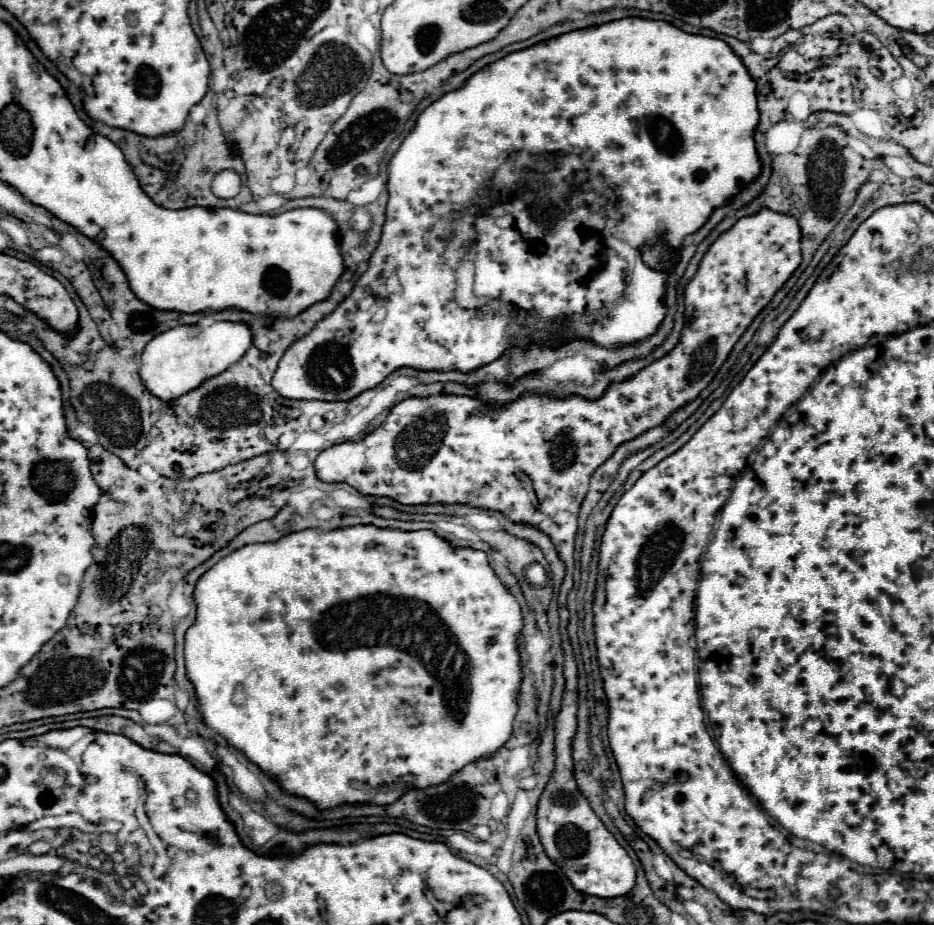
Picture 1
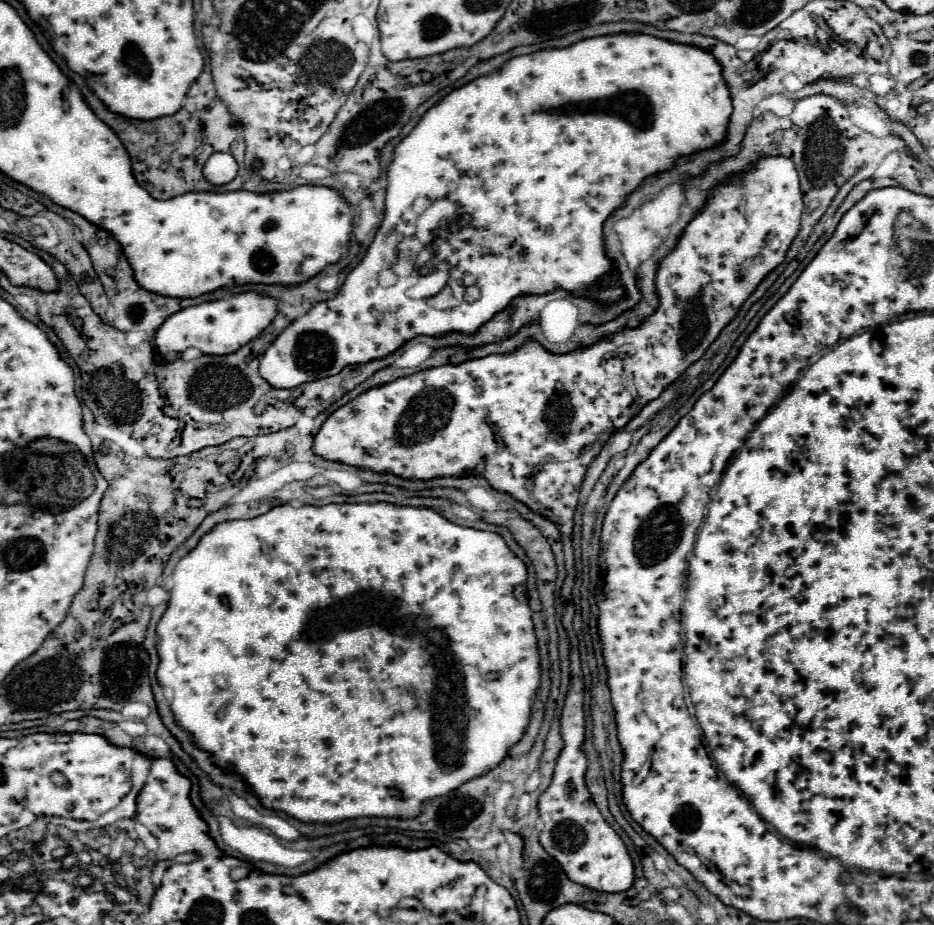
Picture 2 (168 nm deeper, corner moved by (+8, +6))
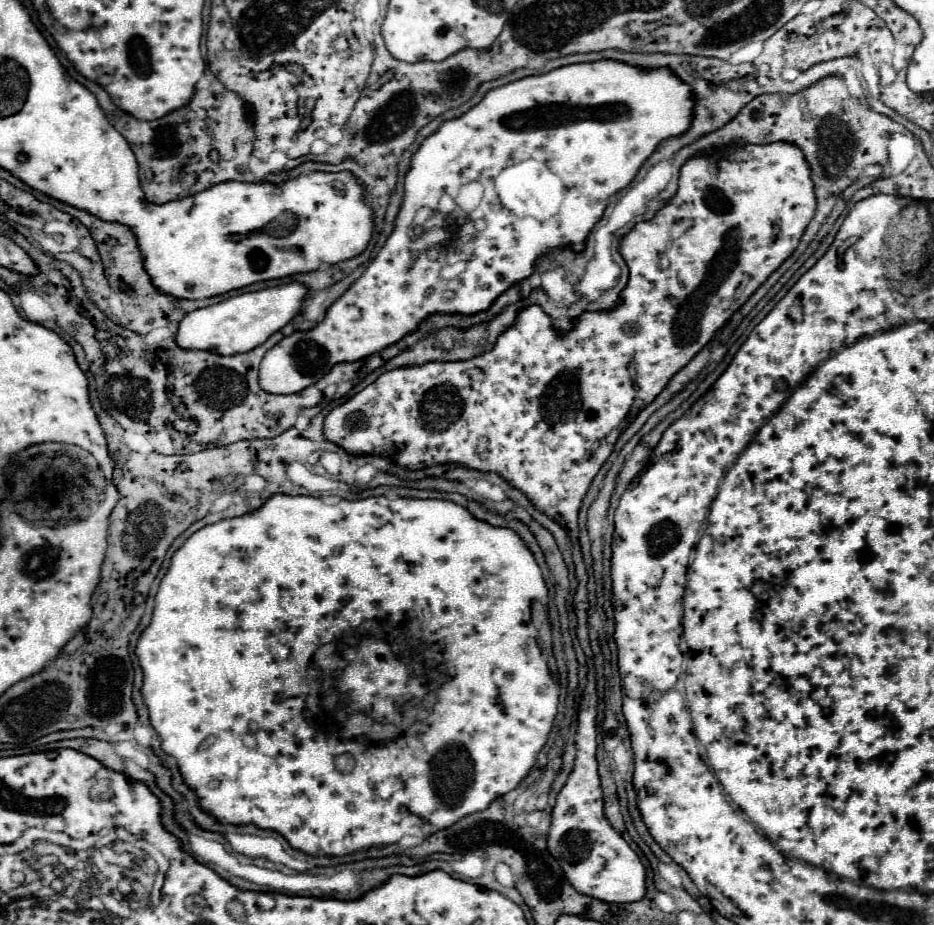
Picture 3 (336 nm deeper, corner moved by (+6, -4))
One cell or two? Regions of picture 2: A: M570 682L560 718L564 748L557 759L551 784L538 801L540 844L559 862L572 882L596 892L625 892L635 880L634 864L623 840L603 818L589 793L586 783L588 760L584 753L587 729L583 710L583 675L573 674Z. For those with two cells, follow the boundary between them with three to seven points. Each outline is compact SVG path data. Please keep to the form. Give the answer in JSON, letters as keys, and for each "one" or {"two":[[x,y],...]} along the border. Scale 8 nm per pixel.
{"A":"one"}

